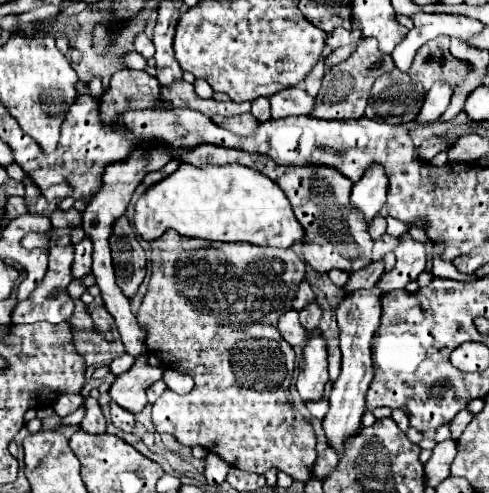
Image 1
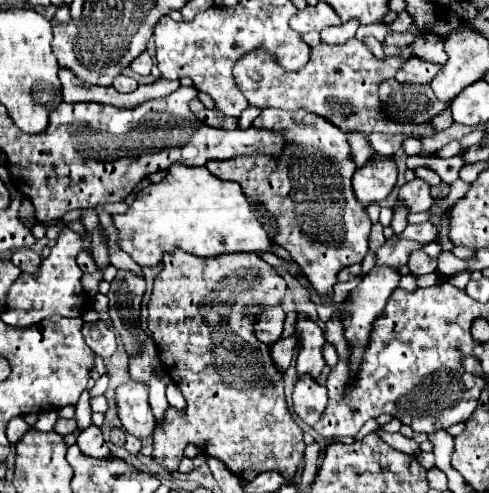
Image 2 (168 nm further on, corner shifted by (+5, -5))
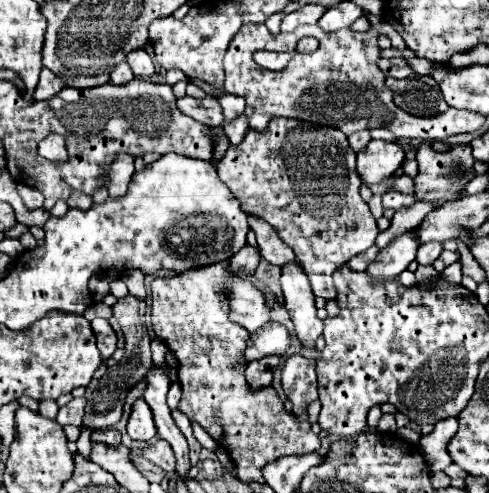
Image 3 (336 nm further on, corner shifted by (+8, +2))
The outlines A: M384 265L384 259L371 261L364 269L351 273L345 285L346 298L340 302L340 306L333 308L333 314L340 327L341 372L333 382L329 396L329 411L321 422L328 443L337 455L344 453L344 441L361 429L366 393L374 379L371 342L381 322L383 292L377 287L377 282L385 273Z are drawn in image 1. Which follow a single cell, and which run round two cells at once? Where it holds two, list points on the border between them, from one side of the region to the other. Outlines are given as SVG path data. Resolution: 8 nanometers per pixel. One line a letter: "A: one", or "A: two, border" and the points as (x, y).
A: two, border (376, 285), (358, 288), (346, 295)

